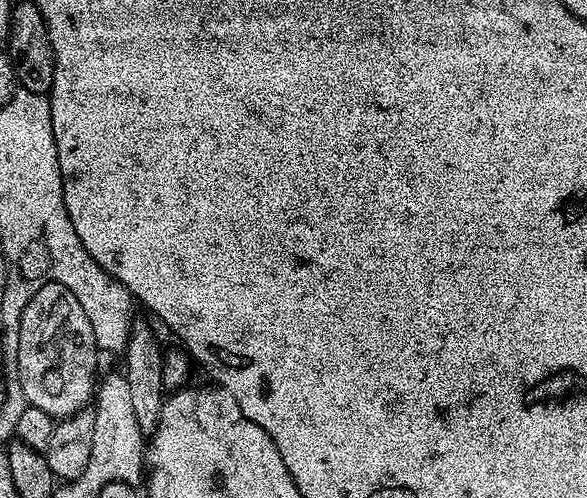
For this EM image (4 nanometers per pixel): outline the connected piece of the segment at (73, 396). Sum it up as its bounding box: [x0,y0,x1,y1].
[19,284,99,418]

